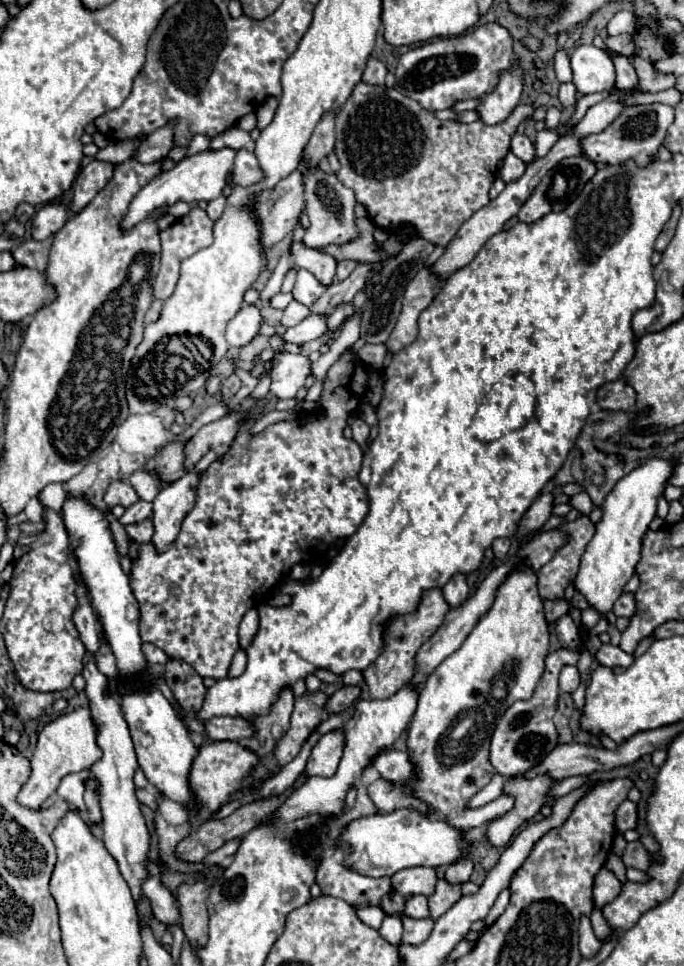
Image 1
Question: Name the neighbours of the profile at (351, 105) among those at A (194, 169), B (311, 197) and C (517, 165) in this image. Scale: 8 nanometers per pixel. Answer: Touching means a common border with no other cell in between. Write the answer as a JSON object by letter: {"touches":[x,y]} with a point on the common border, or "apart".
{"A":"apart","B":{"touches":[346,186]},"C":{"touches":[501,162]}}

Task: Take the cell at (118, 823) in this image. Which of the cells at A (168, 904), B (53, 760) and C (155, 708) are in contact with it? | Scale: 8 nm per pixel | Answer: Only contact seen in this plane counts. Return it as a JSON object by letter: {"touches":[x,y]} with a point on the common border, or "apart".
{"A":{"touches":[143,890]},"B":{"touches":[96,737]},"C":{"touches":[129,732]}}

